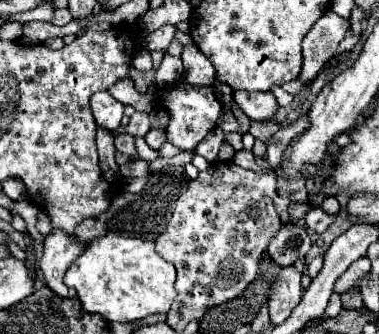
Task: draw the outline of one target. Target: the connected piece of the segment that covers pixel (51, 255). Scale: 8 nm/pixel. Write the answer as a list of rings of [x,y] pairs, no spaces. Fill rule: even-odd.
[[[51,231],[45,237],[45,255],[39,261],[39,267],[47,279],[51,291],[59,297],[75,297],[75,289],[63,283],[63,275],[69,263],[85,249],[87,245],[77,241],[73,233],[67,231]]]

